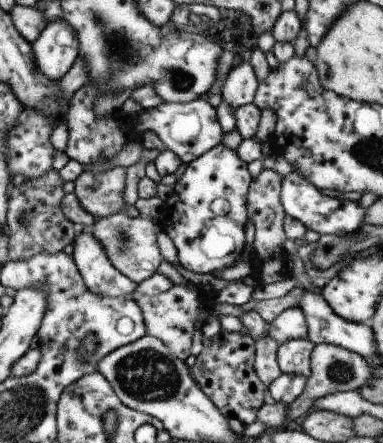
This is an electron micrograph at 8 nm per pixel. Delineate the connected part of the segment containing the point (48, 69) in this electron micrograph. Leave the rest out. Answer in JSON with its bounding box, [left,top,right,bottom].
[32,20,79,80]

